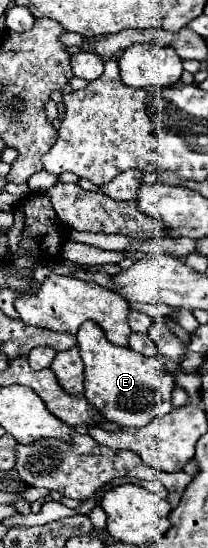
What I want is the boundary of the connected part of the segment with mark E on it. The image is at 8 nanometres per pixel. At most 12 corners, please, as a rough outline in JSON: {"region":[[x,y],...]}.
{"region":[[91,320],[77,346],[83,396],[143,428],[173,410],[161,358],[111,344]]}

